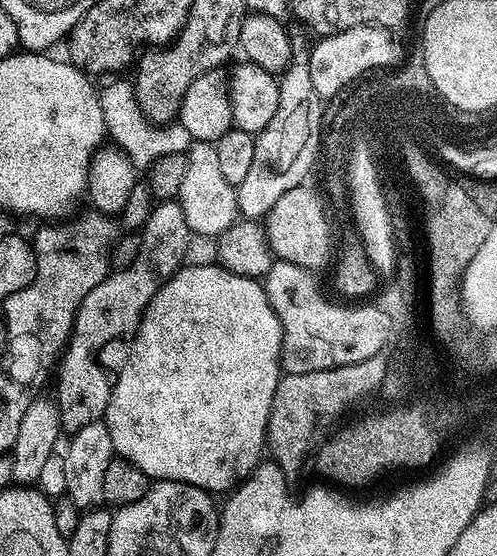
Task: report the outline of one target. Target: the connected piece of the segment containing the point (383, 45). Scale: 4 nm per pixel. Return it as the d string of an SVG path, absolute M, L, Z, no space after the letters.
M376 25L350 27L341 33L329 37L320 37L313 47L312 54L306 58L313 91L321 99L329 99L345 86L347 77L353 76L354 71L364 69L366 63L382 63L384 61L401 60L402 53L391 32L380 29Z

